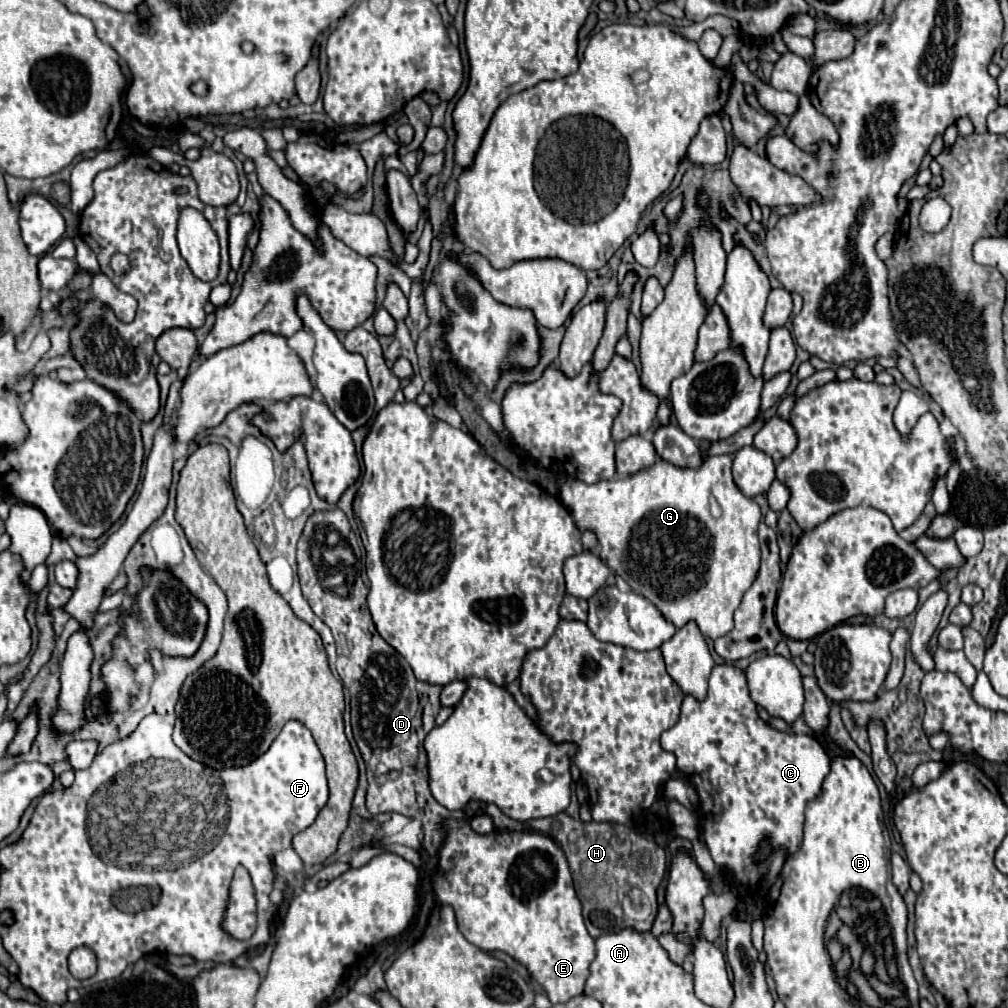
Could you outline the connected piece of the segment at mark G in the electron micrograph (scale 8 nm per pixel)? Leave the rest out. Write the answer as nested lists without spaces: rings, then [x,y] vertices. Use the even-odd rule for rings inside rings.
[[[720,455],[720,457],[706,457],[706,461],[702,463],[700,469],[678,469],[666,461],[656,461],[652,467],[638,471],[636,475],[630,477],[616,477],[612,481],[600,481],[594,485],[588,485],[576,477],[566,477],[560,473],[552,473],[556,487],[558,487],[558,497],[562,501],[562,505],[568,509],[568,513],[574,517],[576,527],[580,529],[580,533],[584,531],[592,531],[598,537],[600,543],[600,559],[602,563],[606,563],[616,575],[620,575],[634,593],[646,597],[652,605],[656,605],[660,609],[660,613],[666,617],[666,621],[670,621],[676,629],[684,627],[688,621],[694,621],[698,625],[698,629],[702,631],[702,635],[710,637],[710,639],[718,639],[722,635],[726,635],[732,629],[732,615],[740,605],[742,595],[746,593],[746,589],[752,585],[756,573],[758,573],[758,565],[760,565],[760,545],[758,545],[758,523],[760,523],[760,507],[746,495],[742,495],[742,491],[734,485],[732,479],[732,455]],[[712,505],[720,507],[720,515],[712,513]]]

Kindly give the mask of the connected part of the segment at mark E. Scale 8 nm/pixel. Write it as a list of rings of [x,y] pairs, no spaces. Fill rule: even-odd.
[[[446,819],[442,829],[446,835],[438,853],[436,895],[442,903],[454,909],[460,933],[482,951],[504,951],[522,963],[544,987],[552,1003],[566,1003],[568,999],[582,995],[590,975],[588,967],[596,957],[596,945],[586,931],[582,905],[576,897],[570,867],[560,845],[552,837],[536,831],[492,831],[480,835],[468,827],[468,819]],[[472,885],[482,885],[486,893],[478,897]]]

